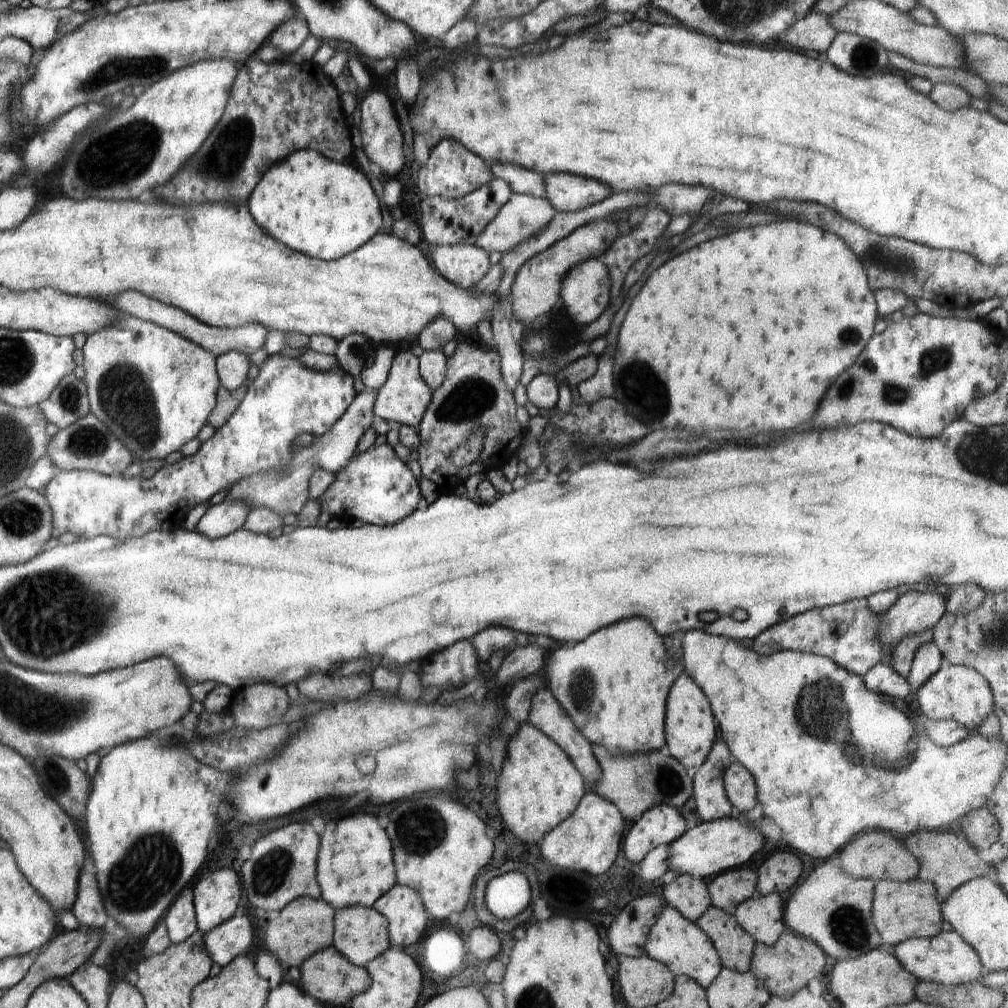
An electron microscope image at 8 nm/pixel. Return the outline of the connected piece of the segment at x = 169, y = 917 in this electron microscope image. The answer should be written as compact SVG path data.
M179 895L163 919L165 920L171 944L185 942L198 930L193 896Z

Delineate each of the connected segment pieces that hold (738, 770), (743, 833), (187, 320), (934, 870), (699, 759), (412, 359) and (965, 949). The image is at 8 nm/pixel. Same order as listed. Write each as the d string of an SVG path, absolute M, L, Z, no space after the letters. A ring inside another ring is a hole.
M737 761L731 762L730 766L724 770L724 790L731 806L735 806L742 812L748 812L756 806L756 784L754 778L748 774Z
M731 817L714 822L702 821L694 828L686 830L680 838L669 846L668 871L690 874L692 878L709 881L722 872L749 864L765 843L765 838L750 822L734 820Z
M132 290L116 294L111 301L106 300L106 302L111 303L116 310L120 310L120 313L132 315L144 321L154 322L166 328L166 330L173 331L175 334L189 339L191 342L198 344L198 346L202 346L204 350L208 350L210 354L214 354L215 357L229 351L237 351L249 356L260 350L260 348L264 348L266 338L268 338L268 328L262 326L262 324L248 322L248 324L238 326L238 328L214 327L203 324L200 320L194 318L194 316L188 315L184 310L180 310L180 308L158 302L154 298L148 298L148 296L140 294L140 292L132 292Z
M954 828L947 830L924 830L910 834L904 841L905 846L920 862L919 880L932 882L936 888L937 902L942 905L954 890L970 880L986 877L991 870L967 840L958 835Z
M680 674L668 690L664 720L664 751L678 760L684 768L700 768L708 757L718 733L708 698L686 674ZM672 690L672 692L670 692Z
M414 346L396 349L394 362L391 365L388 378L382 387L376 391L376 400L372 412L376 418L388 423L407 425L416 432L432 397L433 391L429 390L426 382L419 372L419 350Z
M941 931L935 938L910 938L898 944L892 951L905 970L912 973L919 981L944 985L980 981L983 966L979 956L955 931Z

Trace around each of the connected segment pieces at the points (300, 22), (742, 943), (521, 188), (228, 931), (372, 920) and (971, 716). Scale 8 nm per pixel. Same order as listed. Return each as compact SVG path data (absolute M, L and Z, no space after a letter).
M302 16L292 18L292 20L286 20L282 22L267 41L268 46L272 48L278 48L280 52L284 52L286 57L292 52L296 52L301 45L307 43L310 30L306 24L306 21Z
M711 906L696 924L710 938L723 967L739 973L749 971L756 942L738 925L734 915Z
M491 164L494 177L499 177L510 186L512 193L521 193L534 198L546 197L544 175L516 164Z
M234 916L203 934L210 959L221 967L227 966L239 955L245 954L254 934L248 916Z
M348 906L335 910L333 948L350 963L365 968L370 960L380 956L389 947L388 922L373 907Z
M943 662L941 668L932 674L916 692L920 713L927 719L943 719L958 722L969 732L976 732L982 722L993 713L994 700L988 682L972 668L964 665L950 665Z

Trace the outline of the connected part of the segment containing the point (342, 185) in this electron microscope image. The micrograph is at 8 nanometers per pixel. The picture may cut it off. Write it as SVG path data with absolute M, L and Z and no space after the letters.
M308 148L274 162L252 190L248 208L274 240L326 261L350 254L383 229L380 201L362 171Z

